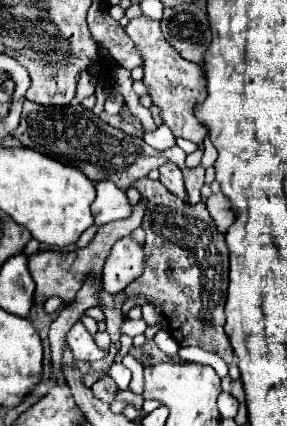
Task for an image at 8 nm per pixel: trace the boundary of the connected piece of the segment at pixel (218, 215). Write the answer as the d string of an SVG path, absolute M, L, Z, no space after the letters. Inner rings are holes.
M219 192L219 194L211 194L211 198L207 200L207 210L209 214L213 216L215 224L217 224L217 230L221 234L227 232L227 228L233 224L235 216L233 216L233 210L231 210L231 204L229 200Z

